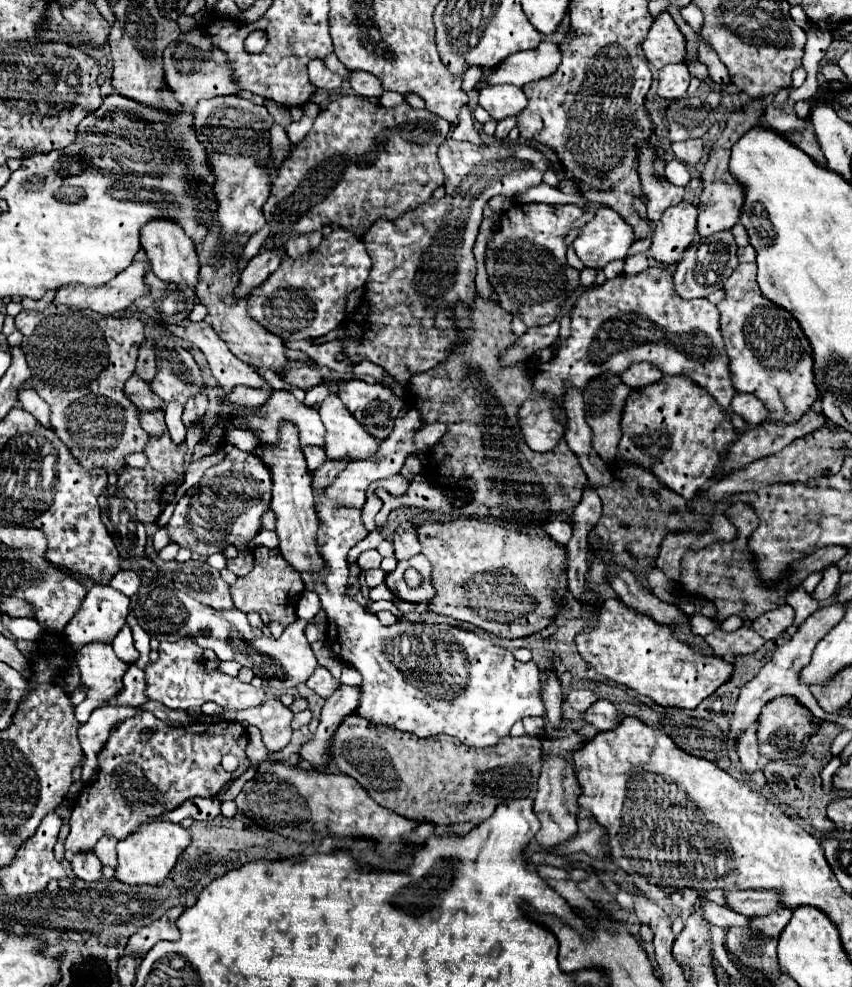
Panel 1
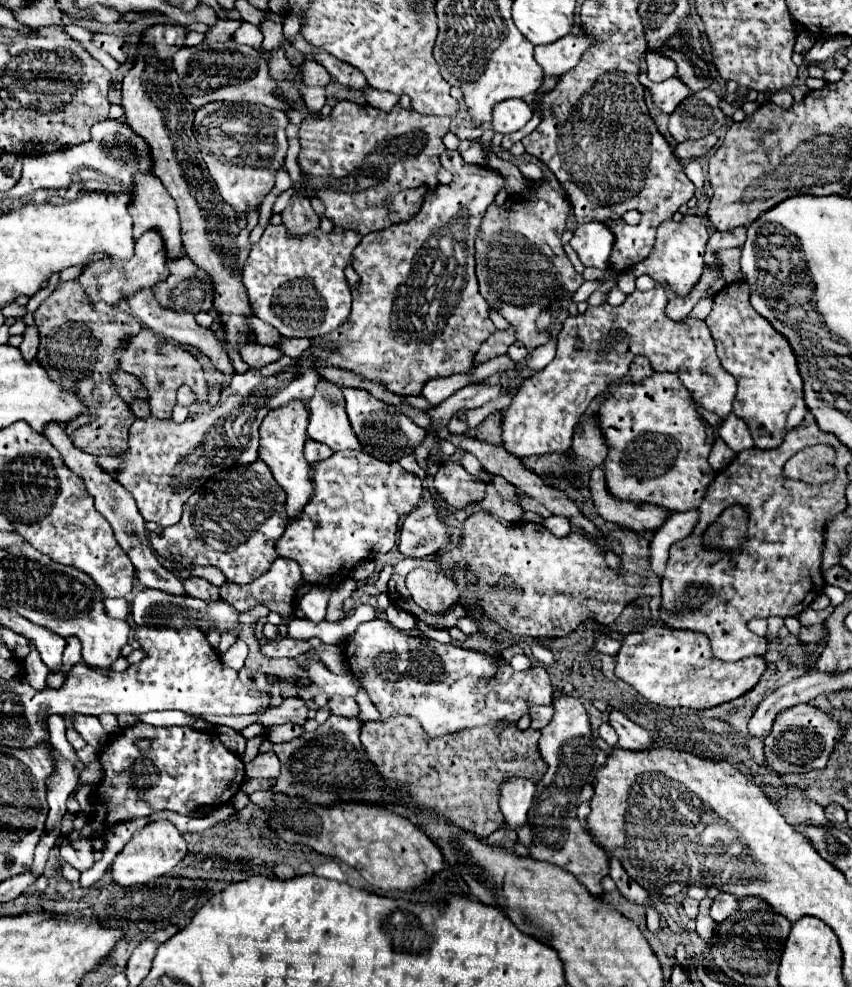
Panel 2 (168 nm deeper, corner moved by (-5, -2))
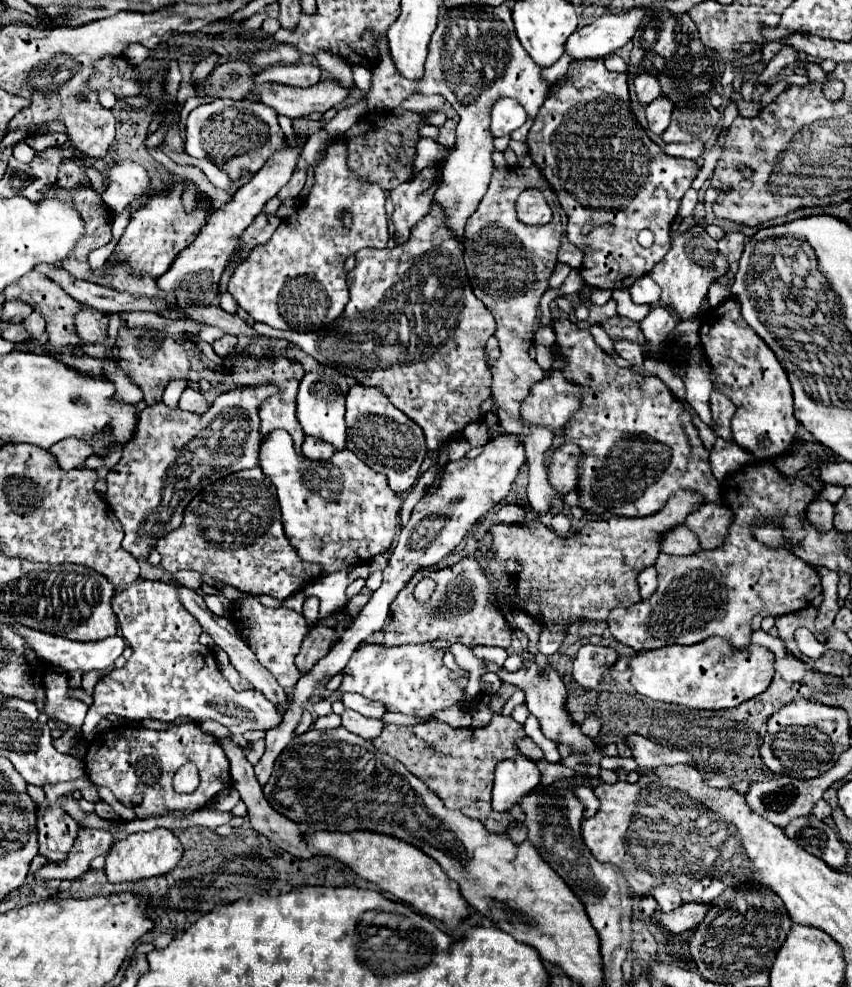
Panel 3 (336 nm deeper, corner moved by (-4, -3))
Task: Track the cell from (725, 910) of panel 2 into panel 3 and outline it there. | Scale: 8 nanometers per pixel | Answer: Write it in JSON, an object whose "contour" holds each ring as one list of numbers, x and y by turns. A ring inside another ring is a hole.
{"contour":[[685,903,671,913,653,913,653,921,663,923,673,933,685,933,697,929,709,913,707,903]]}

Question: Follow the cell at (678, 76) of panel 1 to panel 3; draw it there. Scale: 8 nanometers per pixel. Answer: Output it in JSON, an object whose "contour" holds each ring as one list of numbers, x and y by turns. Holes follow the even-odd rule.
{"contour":[[659,95,655,101,651,101,647,105,647,121,649,121,649,129,657,135,661,135,667,127,669,127,669,119,673,113,673,101,665,95]]}

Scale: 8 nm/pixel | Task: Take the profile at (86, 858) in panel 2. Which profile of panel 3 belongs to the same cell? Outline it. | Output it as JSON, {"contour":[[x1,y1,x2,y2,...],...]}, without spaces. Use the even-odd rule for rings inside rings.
{"contour":[[39,803,39,853,51,863,65,861,77,839,79,823,59,805]]}

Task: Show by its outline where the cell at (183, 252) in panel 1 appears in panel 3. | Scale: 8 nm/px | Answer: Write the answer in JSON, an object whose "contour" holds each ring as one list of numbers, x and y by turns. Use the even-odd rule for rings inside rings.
{"contour":[[119,161,105,169,105,173,111,183,103,193,103,201,113,213,121,213,125,209,137,211,149,201,151,179,143,165,135,161]]}

